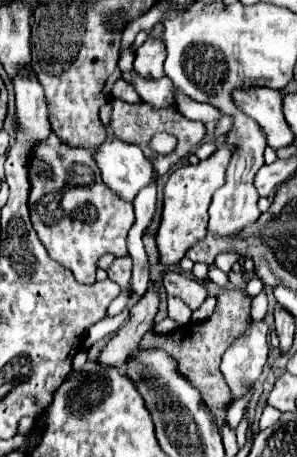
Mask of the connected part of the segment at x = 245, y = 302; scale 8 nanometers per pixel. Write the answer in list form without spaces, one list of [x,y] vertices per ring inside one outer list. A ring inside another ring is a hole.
[[[227,290],[223,294],[219,294],[219,302],[215,308],[215,314],[209,320],[203,322],[195,322],[195,324],[187,324],[183,328],[177,328],[171,334],[157,334],[157,332],[147,332],[141,340],[141,348],[163,348],[169,356],[173,356],[179,362],[179,370],[181,374],[201,390],[201,396],[205,396],[205,402],[209,406],[209,410],[215,414],[219,426],[225,424],[225,410],[231,402],[231,392],[221,376],[219,364],[221,364],[221,356],[223,352],[231,346],[231,342],[235,338],[239,338],[247,324],[249,324],[249,308],[251,308],[251,296],[243,290]]]

